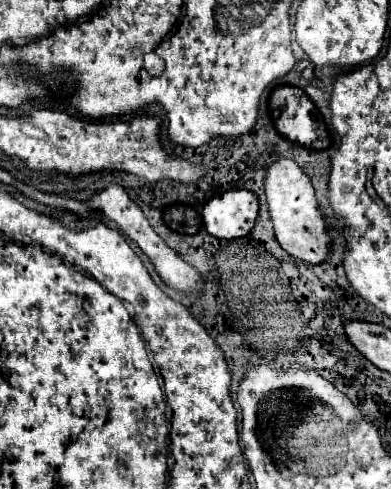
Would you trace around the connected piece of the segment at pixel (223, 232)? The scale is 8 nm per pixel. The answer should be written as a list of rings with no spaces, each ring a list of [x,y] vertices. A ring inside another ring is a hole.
[[[234,189],[204,203],[202,219],[212,237],[238,239],[252,231],[258,217],[258,199],[252,191]]]

